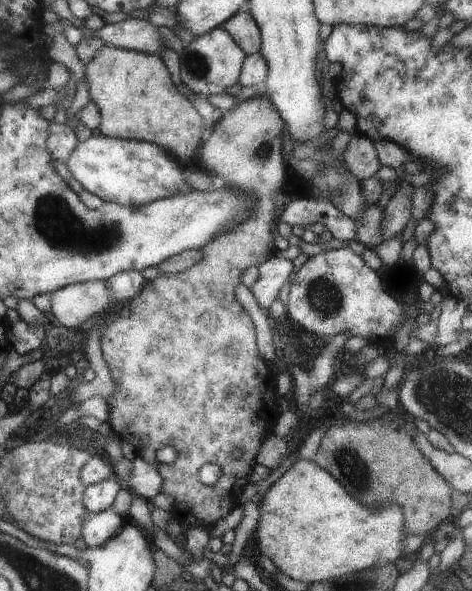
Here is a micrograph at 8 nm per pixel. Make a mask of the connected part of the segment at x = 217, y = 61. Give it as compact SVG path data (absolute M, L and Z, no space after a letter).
M220 27L199 35L177 55L181 82L189 87L190 92L204 97L212 94L221 95L226 87L236 83L242 60L245 58L245 53Z

